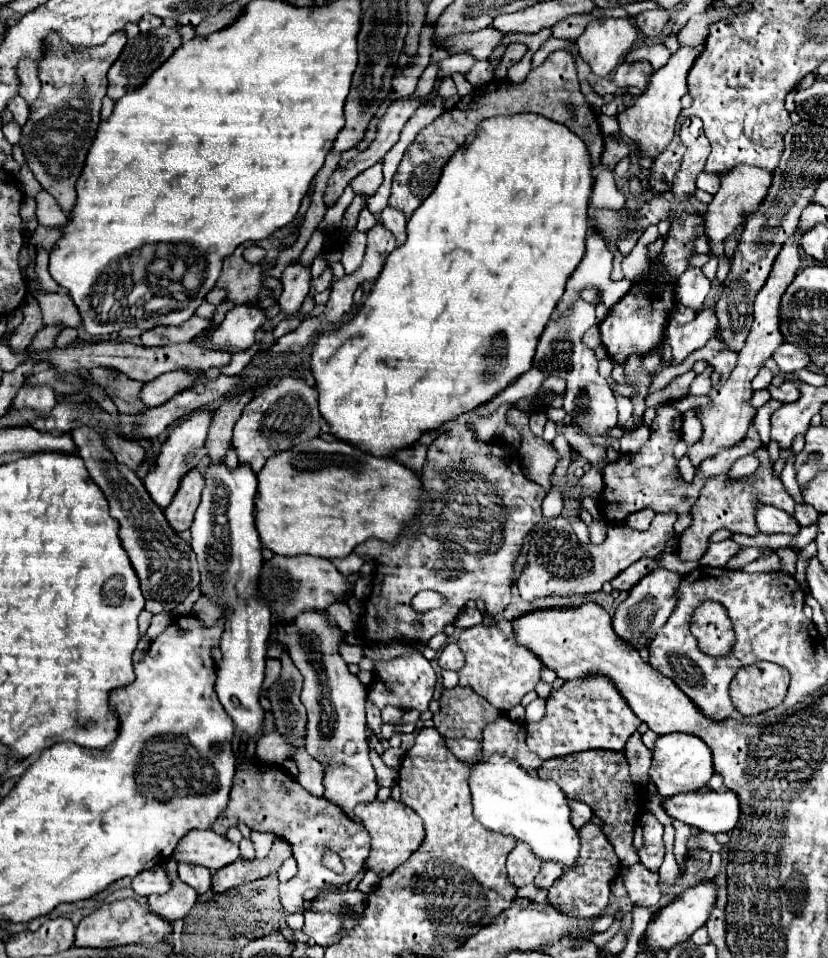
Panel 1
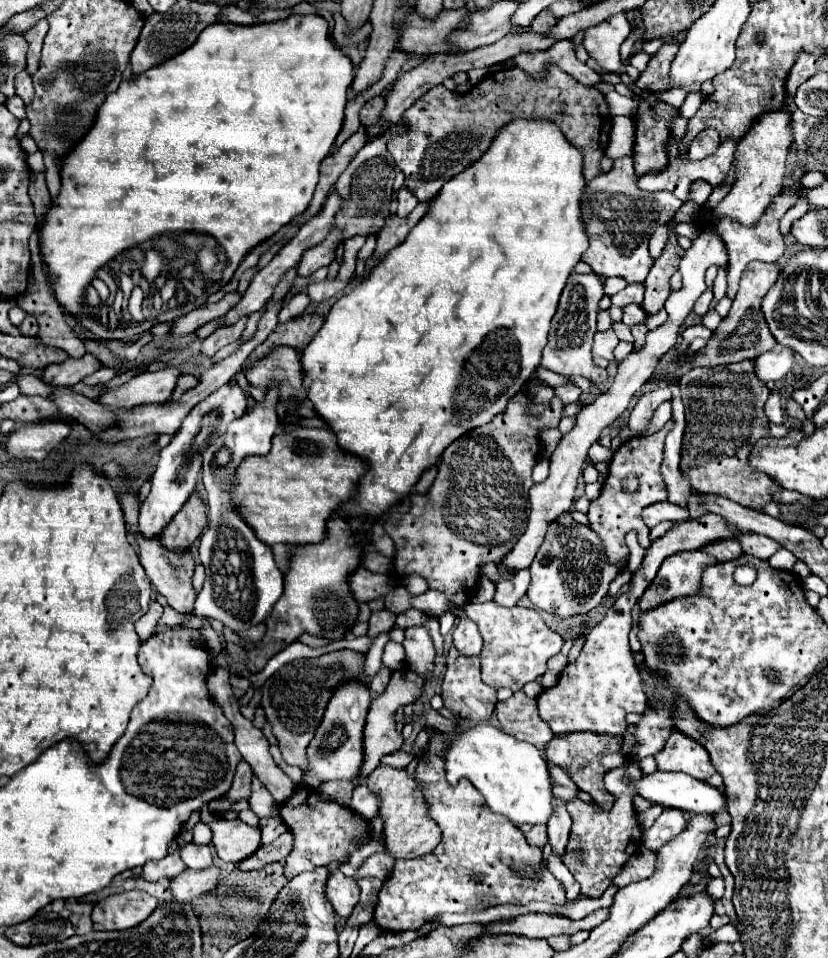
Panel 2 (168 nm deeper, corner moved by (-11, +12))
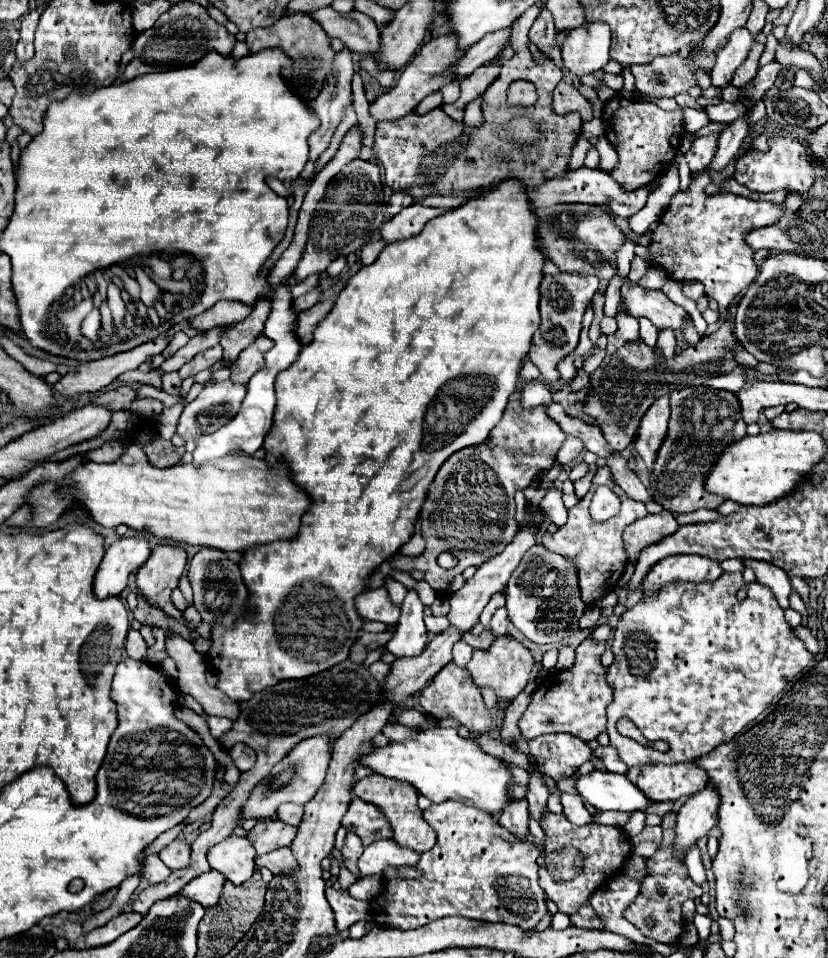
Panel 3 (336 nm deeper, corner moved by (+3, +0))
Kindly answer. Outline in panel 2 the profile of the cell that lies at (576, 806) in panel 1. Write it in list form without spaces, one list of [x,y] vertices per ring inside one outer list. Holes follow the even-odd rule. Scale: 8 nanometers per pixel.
[[[548,764],[548,766],[550,766],[550,772],[552,772],[552,778],[554,778],[554,788],[552,788],[554,796],[560,798],[560,800],[564,800],[564,802],[578,800],[580,788],[572,782],[572,778],[564,770],[560,770],[560,768],[552,766],[552,764]]]

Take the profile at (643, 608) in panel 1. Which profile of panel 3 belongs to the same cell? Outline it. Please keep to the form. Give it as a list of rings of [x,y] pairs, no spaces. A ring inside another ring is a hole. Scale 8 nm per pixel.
[[[670,556],[658,560],[650,572],[644,578],[642,594],[650,596],[662,588],[666,582],[674,580],[688,580],[688,582],[706,582],[706,580],[718,580],[724,574],[720,562],[706,560],[702,556]]]

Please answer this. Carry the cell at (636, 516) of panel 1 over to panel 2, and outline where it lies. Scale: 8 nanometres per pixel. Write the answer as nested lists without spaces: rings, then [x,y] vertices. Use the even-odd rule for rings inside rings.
[[[656,502],[644,508],[642,518],[648,528],[654,528],[662,520],[674,520],[674,522],[688,520],[688,510],[678,508],[676,504],[670,504],[670,502]]]

